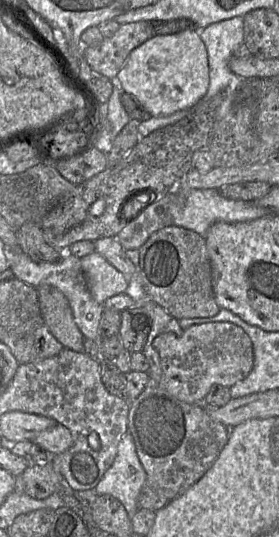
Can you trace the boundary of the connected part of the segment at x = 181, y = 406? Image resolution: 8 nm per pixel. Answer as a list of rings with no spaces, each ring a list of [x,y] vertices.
[[[144,299],[142,304],[152,317],[151,330],[142,350],[149,363],[149,380],[141,394],[130,401],[128,431],[146,472],[138,498],[139,508],[157,511],[204,476],[226,445],[229,427],[211,418],[205,405],[180,401],[161,388],[162,368],[159,353],[153,345],[154,339],[163,333],[180,337],[183,329],[179,321],[159,304],[149,299]]]

